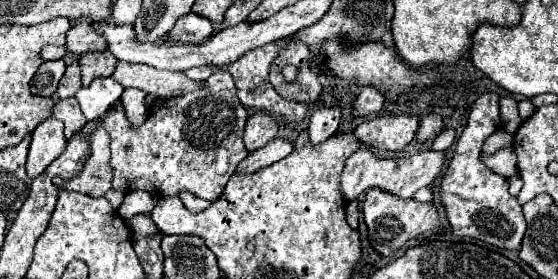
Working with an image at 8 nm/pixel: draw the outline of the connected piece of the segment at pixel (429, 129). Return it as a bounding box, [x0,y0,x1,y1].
[416,115,442,143]

